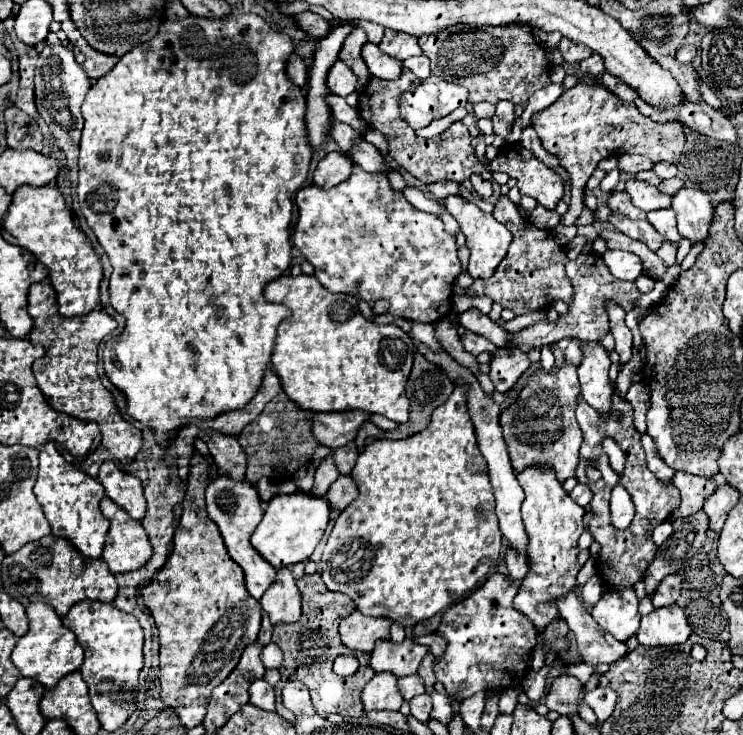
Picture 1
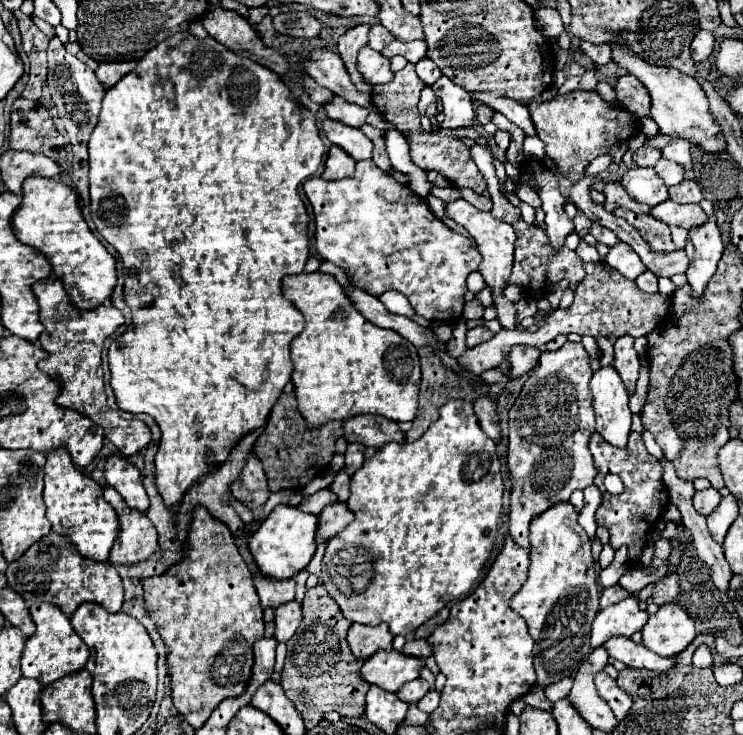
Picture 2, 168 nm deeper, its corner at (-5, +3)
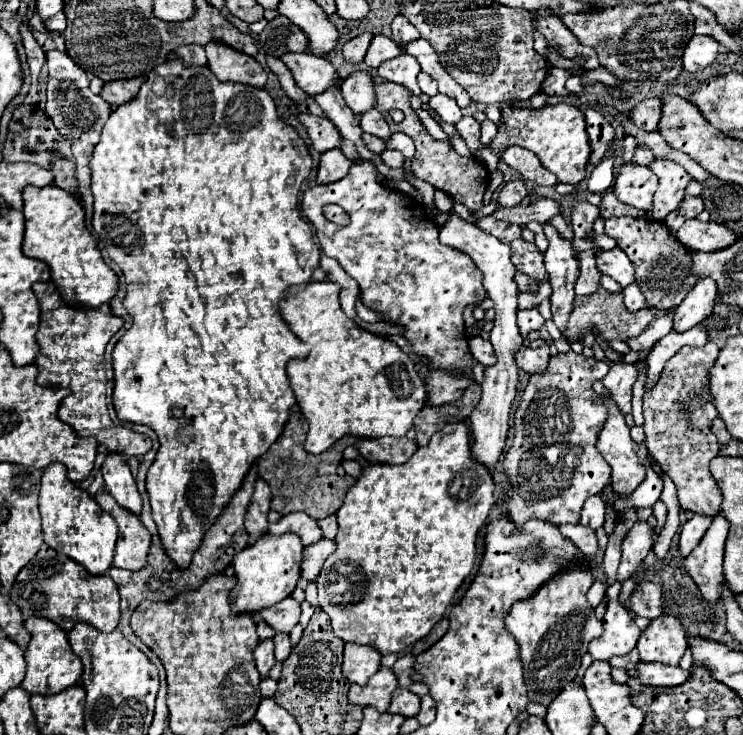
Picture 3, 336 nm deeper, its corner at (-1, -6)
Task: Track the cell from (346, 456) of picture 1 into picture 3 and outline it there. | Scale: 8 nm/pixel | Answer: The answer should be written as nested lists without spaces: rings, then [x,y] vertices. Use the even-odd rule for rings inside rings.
[[[329,516],[329,518],[325,518],[325,520],[319,520],[317,526],[321,528],[323,538],[327,538],[327,540],[333,540],[333,538],[335,538],[335,534],[337,534],[337,522],[335,522],[335,516]]]

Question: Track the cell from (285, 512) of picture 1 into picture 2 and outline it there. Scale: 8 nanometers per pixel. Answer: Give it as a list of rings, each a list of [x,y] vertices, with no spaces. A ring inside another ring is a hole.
[[[277,505],[269,517],[259,525],[259,529],[249,539],[249,549],[259,565],[259,569],[273,579],[289,579],[297,571],[305,569],[315,555],[315,533],[319,527],[319,517],[301,511],[293,505]]]

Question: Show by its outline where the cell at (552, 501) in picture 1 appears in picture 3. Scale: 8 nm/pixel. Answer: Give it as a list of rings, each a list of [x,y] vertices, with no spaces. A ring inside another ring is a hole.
[[[569,568],[569,572],[561,572],[561,576],[555,576],[529,600],[517,602],[511,608],[505,620],[505,628],[519,644],[529,700],[549,706],[557,692],[561,692],[563,684],[577,676],[581,656],[587,652],[589,642],[601,636],[603,624],[595,618],[591,604],[585,600],[591,584],[593,576],[589,568]]]

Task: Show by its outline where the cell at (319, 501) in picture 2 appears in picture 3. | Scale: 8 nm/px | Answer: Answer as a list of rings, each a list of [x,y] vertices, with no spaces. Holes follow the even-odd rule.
[[[293,512],[283,516],[279,522],[270,523],[268,532],[271,534],[297,534],[301,538],[303,546],[311,546],[321,540],[321,530],[317,526],[317,520],[305,516],[303,512]]]

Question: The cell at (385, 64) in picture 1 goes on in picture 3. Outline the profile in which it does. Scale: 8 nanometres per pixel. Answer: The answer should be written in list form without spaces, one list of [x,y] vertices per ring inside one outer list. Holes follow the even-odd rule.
[[[355,72],[341,84],[343,98],[353,114],[363,114],[373,108],[373,78],[367,72]]]

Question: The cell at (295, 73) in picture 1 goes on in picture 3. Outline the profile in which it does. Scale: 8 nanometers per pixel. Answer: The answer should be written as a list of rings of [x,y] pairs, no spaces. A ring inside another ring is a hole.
[[[207,44],[207,58],[209,58],[209,70],[221,80],[221,82],[237,82],[247,84],[255,88],[263,88],[267,82],[267,74],[261,68],[261,64],[245,56],[243,52],[237,52],[225,44]]]

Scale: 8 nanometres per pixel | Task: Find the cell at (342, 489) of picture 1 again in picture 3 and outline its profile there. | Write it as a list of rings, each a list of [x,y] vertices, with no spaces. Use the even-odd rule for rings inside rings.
[[[319,540],[317,544],[311,544],[309,548],[303,550],[303,560],[301,560],[301,578],[307,582],[315,582],[325,560],[335,552],[335,542],[333,540]]]

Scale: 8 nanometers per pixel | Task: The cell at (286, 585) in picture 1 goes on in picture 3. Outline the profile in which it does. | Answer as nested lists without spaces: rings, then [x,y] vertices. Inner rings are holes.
[[[277,634],[277,636],[273,638],[273,642],[275,642],[275,658],[277,658],[277,662],[287,660],[289,654],[291,654],[289,636],[287,636],[287,634]]]

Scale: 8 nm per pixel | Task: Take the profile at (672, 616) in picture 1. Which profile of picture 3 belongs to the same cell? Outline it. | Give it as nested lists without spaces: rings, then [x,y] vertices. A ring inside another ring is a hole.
[[[659,616],[641,634],[637,650],[641,662],[677,666],[687,650],[687,632],[675,616]]]

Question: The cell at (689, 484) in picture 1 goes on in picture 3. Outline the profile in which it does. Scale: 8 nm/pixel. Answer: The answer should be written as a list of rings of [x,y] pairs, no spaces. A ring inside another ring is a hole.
[[[693,516],[691,520],[683,524],[681,534],[679,534],[679,552],[683,558],[691,554],[691,550],[699,544],[699,540],[703,538],[709,526],[711,526],[711,520],[705,516]]]

